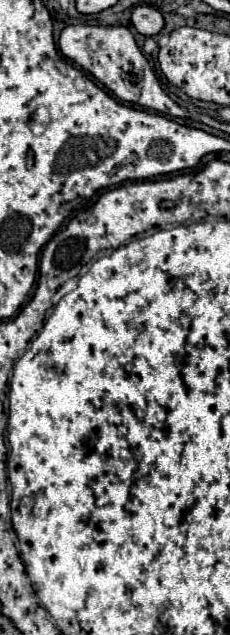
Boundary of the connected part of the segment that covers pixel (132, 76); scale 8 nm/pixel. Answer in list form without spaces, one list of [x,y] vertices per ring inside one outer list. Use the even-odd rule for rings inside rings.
[[[77,24],[69,25],[61,31],[59,37],[61,53],[75,61],[79,67],[89,71],[99,83],[103,83],[109,91],[113,91],[121,101],[129,101],[141,107],[151,107],[159,113],[171,115],[171,117],[187,117],[187,111],[181,109],[171,97],[165,95],[161,89],[151,65],[147,63],[145,55],[135,43],[133,33],[123,27],[103,27],[103,25]],[[155,83],[155,85],[153,85]]]

